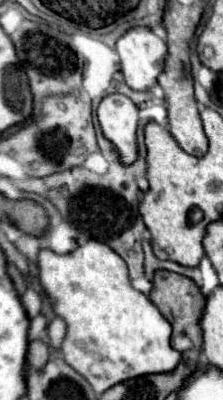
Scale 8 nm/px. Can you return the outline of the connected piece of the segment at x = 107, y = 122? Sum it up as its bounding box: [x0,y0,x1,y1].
[97,93,139,165]

